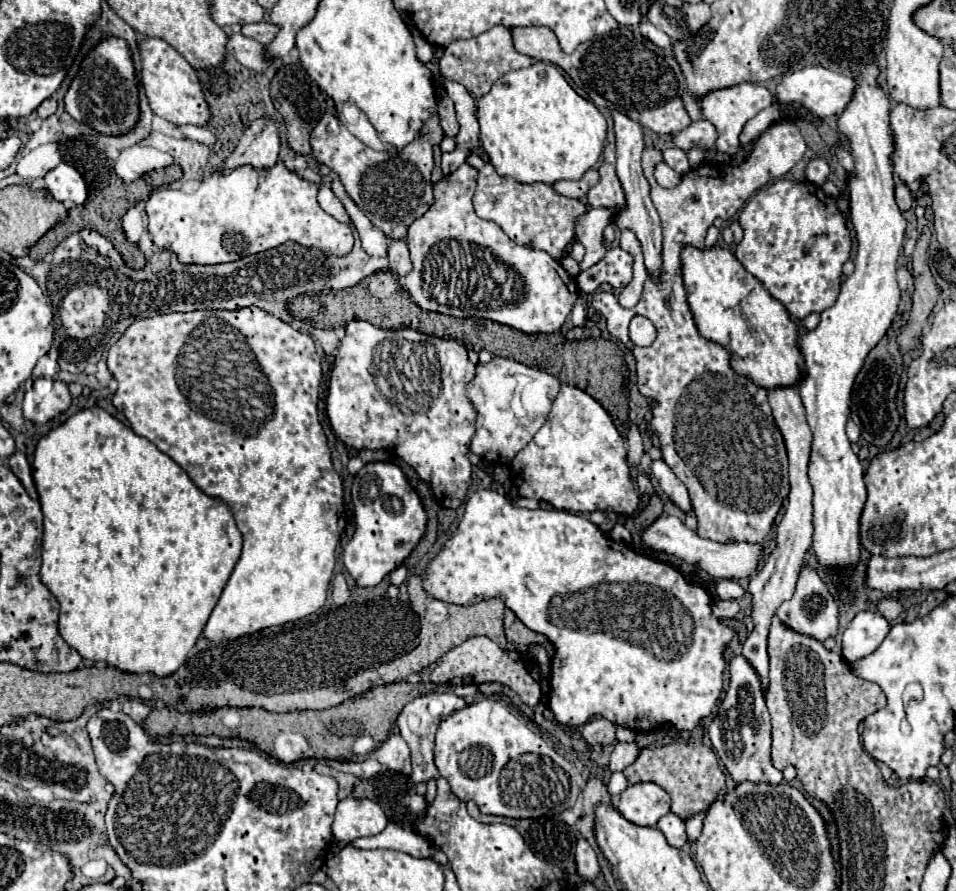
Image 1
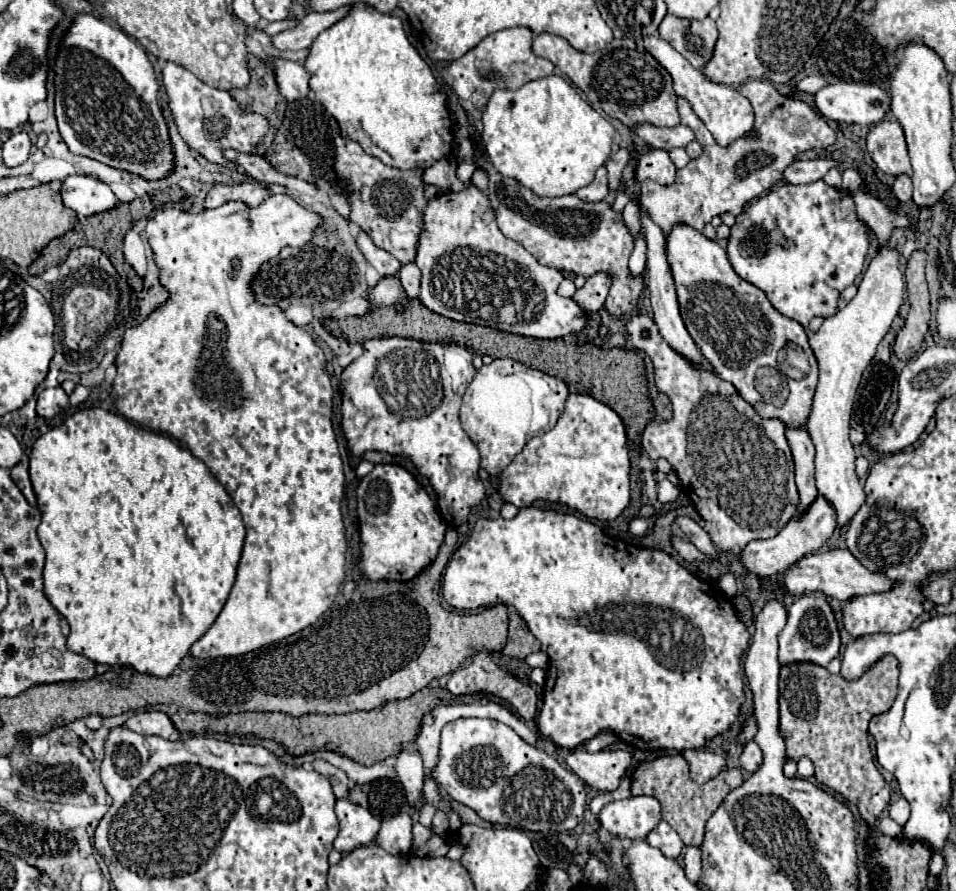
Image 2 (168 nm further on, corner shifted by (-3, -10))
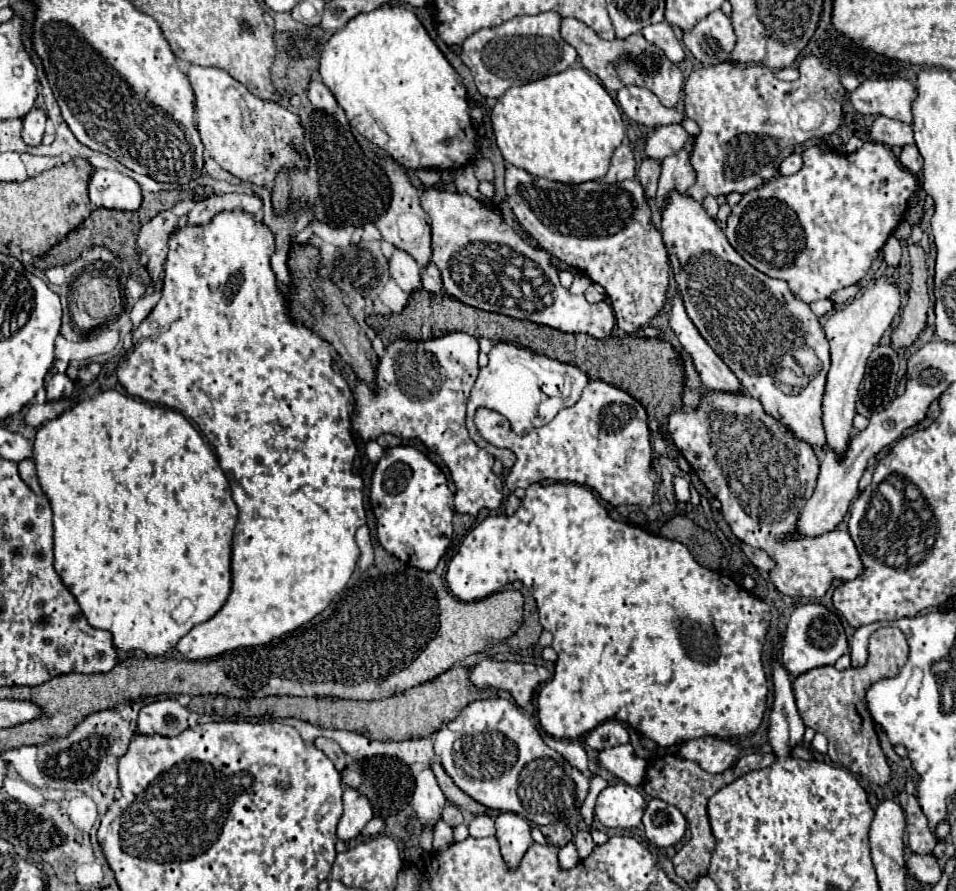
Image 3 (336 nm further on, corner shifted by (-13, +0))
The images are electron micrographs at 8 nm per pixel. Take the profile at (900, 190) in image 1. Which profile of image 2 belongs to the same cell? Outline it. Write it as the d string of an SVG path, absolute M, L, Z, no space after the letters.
M899 176L893 184L893 192L897 196L899 202L911 202L911 196L913 196L913 184L911 184L911 178L907 176Z

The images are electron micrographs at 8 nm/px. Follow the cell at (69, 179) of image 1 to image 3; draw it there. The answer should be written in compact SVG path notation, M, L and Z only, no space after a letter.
M95 170L89 182L89 196L95 208L113 208L113 210L137 210L141 206L141 186L113 170Z

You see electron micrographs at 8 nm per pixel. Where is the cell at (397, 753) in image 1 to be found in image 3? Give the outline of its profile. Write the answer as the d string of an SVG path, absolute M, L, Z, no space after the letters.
M425 768L415 782L415 794L413 794L413 810L417 816L417 822L425 828L431 826L435 828L437 822L441 820L441 812L447 806L445 794L441 792L435 774Z

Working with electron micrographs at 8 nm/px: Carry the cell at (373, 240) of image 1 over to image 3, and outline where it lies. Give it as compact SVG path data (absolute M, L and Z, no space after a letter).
M395 250L391 262L389 262L389 270L391 270L391 278L407 292L413 294L415 290L421 288L421 268L419 264L413 260L413 256L409 256L403 250Z

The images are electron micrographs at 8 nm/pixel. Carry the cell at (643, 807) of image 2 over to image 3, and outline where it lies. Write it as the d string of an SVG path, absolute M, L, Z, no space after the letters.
M617 782L599 794L595 816L607 828L635 828L641 824L645 804L647 802L637 788Z

